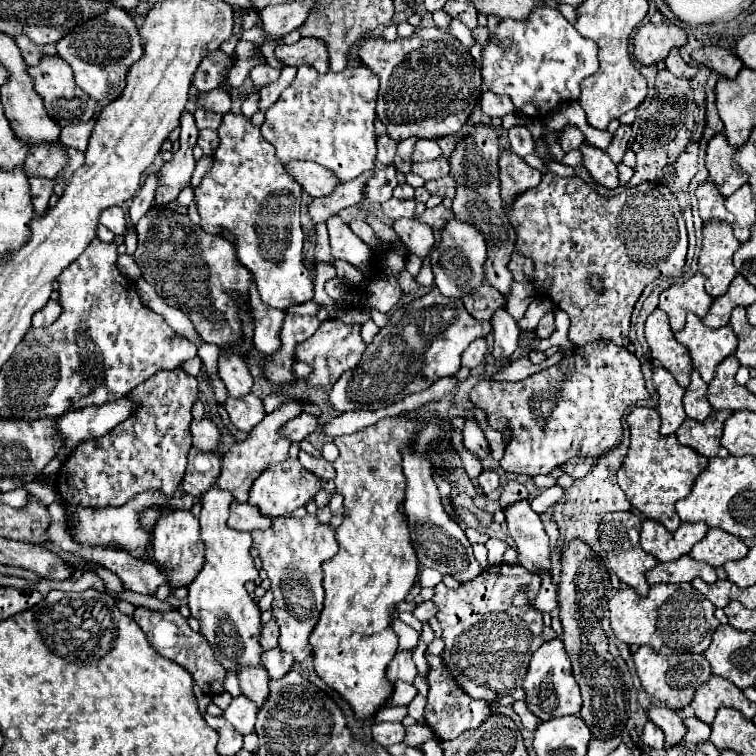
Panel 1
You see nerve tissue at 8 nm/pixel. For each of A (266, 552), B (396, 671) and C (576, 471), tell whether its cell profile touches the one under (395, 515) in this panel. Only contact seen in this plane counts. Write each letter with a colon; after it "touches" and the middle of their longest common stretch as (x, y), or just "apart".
A: touches (324, 592)
B: touches (387, 667)
C: apart

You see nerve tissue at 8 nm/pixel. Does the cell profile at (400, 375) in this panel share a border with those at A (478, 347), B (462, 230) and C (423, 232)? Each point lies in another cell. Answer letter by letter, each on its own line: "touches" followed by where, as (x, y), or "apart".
A: touches (467, 347)
B: touches (445, 295)
C: apart

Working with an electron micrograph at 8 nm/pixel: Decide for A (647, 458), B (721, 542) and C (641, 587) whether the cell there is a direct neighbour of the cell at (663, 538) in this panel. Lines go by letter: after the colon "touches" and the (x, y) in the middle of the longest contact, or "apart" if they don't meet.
A: touches (664, 525)
B: touches (698, 541)
C: touches (642, 548)

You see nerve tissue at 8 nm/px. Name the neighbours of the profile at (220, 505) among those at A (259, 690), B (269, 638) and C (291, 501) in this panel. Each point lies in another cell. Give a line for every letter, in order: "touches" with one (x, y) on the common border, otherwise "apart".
A: touches (248, 666)
B: touches (260, 638)
C: apart

